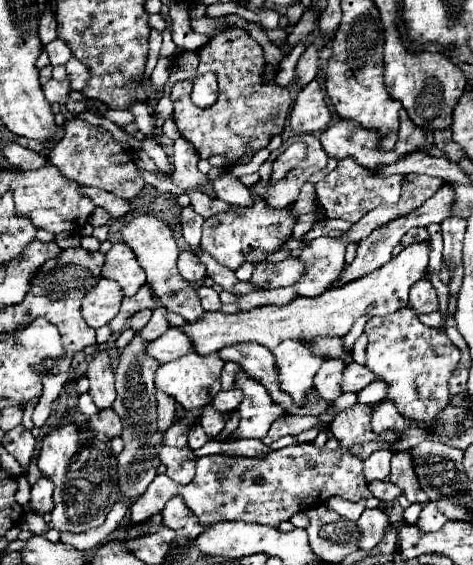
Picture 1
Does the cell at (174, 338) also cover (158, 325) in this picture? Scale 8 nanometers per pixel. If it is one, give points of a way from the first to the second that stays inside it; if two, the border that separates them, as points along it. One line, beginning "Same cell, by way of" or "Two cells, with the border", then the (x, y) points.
Two cells, with the border (149, 342), (154, 341), (155, 339), (157, 339), (157, 337), (163, 335), (163, 333), (166, 333), (167, 329), (169, 329), (170, 326)

